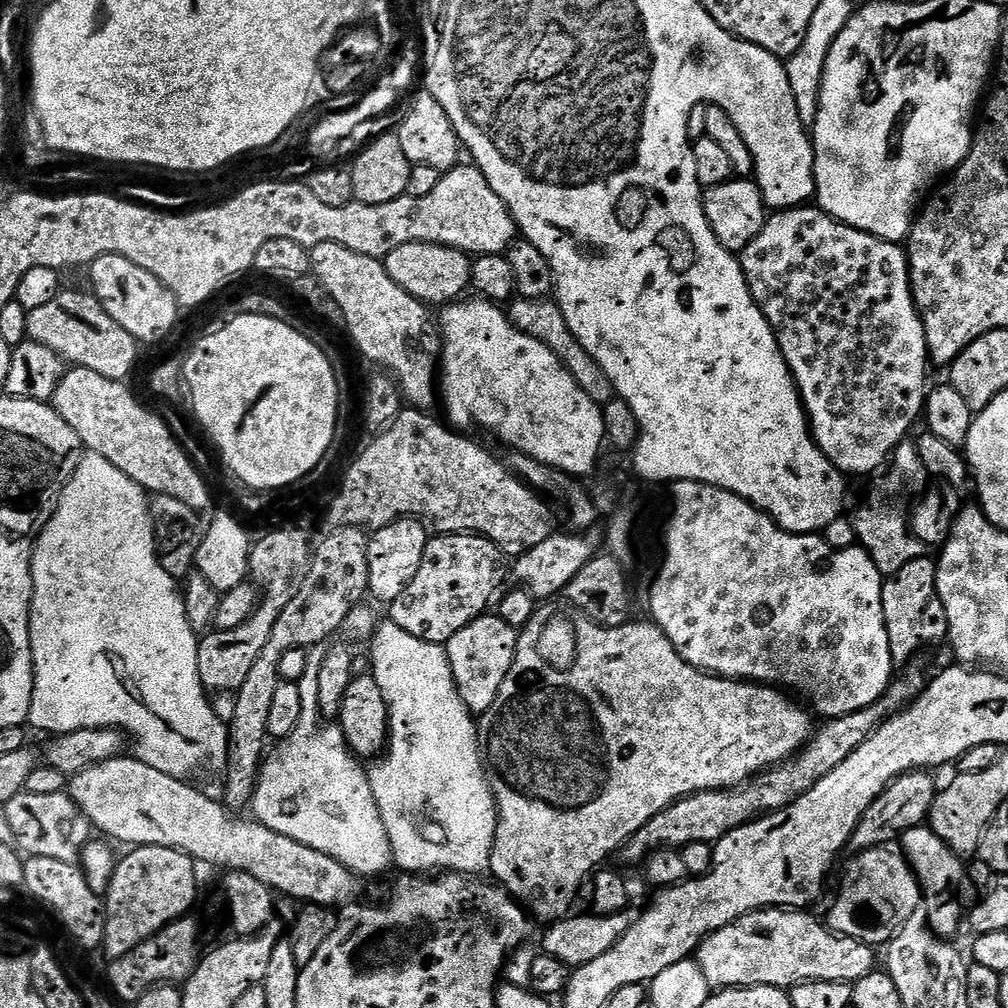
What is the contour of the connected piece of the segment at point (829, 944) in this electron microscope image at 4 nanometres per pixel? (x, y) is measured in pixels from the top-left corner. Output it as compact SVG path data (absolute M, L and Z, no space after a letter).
M766 908L746 914L733 924L722 926L722 930L711 932L694 953L695 960L702 966L702 974L706 974L709 989L749 988L765 984L791 990L797 984L813 984L819 980L853 985L857 980L866 978L866 974L877 971L877 949L873 945L833 932L823 919L815 920L810 913L808 910Z

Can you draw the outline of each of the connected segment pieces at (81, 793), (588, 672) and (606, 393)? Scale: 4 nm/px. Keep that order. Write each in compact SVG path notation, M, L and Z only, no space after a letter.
M121 754L71 777L70 795L73 802L86 814L91 827L97 833L105 832L109 841L121 840L128 844L124 846L170 846L174 850L182 850L201 865L217 864L223 870L254 874L254 878L271 888L273 893L280 895L281 892L292 900L318 904L329 910L343 906L355 897L352 895L356 892L358 877L355 872L342 866L342 862L310 846L302 846L302 842L294 842L294 838L286 838L270 830L265 824L251 819L235 820L237 817L219 799L211 800L206 793L199 792L188 784L191 783L187 779L179 780L170 774L162 774L162 770L154 770L154 766L146 766L146 762L136 759L135 755Z
M541 607L532 615L532 621L519 633L516 657L510 666L510 674L506 674L506 682L502 682L498 690L498 698L494 698L494 706L490 706L490 710L482 713L478 720L480 754L492 786L498 817L490 872L517 900L527 905L533 913L536 911L544 922L564 920L573 915L577 911L580 891L583 888L585 891L590 877L603 865L600 863L611 852L619 853L624 843L644 828L650 818L671 808L677 800L693 796L696 792L731 790L749 783L753 776L795 756L814 735L813 717L807 707L799 708L791 704L787 700L789 697L775 686L747 680L728 680L725 676L714 676L690 666L680 657L678 650L674 650L670 638L666 638L664 631L657 628L655 623L621 623L619 626L608 626L612 628L603 628L596 624L600 622L595 619L579 611L571 611L556 612L552 616L550 609Z
M518 298L509 305L508 313L509 319L515 327L543 341L544 344L550 346L558 354L560 360L570 370L580 388L585 390L586 394L589 394L594 403L603 406L615 397L615 388L610 382L608 375L598 366L593 356L574 338L574 334L565 320L560 306L555 301Z

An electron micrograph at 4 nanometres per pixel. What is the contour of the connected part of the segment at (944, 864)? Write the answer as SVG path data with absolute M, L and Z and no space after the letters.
M921 826L914 830L906 830L898 841L902 849L902 855L912 866L912 871L916 874L922 889L922 900L928 904L926 911L926 923L932 927L933 932L938 936L952 938L952 935L962 928L962 912L960 916L960 904L952 900L952 887L964 876L964 864L961 857L953 851L952 847L938 834L931 826Z

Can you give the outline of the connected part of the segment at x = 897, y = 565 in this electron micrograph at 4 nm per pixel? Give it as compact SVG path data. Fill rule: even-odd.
M911 439L903 440L892 451L890 463L884 477L872 488L868 501L856 512L852 520L852 528L856 531L859 547L865 548L878 570L885 578L898 574L906 562L914 562L925 555L926 545L913 535L910 527L910 503L908 499L930 480L919 450Z

